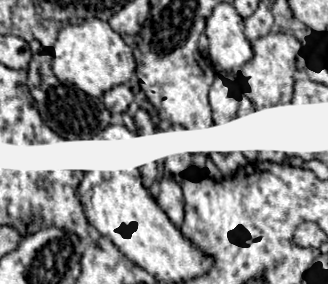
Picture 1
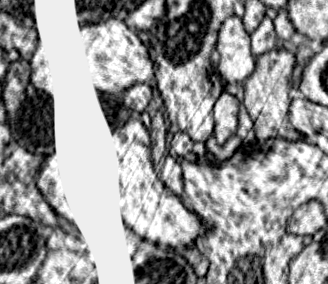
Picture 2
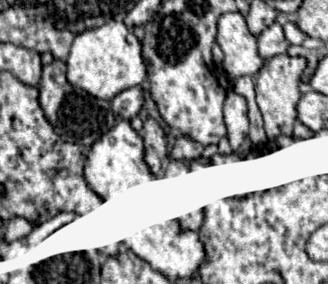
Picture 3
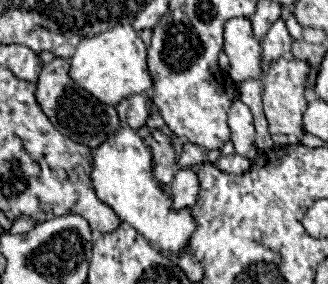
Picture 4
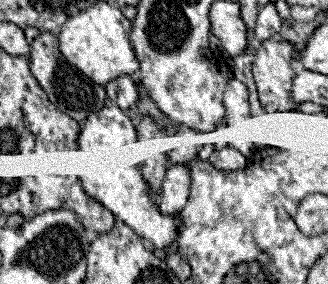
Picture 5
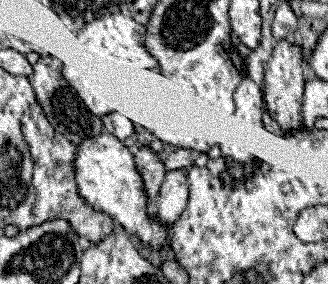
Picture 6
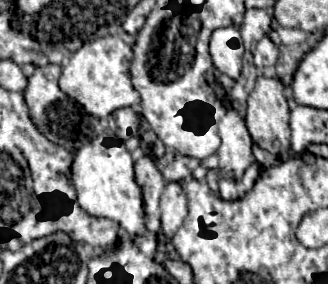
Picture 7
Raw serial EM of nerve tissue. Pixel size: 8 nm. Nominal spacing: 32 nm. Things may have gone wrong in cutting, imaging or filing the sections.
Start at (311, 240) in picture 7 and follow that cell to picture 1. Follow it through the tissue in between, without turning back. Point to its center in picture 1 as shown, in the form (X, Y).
(308, 236)

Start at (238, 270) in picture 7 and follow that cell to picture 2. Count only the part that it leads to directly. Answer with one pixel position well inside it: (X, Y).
(249, 258)

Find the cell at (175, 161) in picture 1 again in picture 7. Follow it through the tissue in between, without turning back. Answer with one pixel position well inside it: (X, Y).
(181, 167)

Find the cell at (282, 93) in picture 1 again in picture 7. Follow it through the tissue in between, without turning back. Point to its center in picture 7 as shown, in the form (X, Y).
(267, 118)

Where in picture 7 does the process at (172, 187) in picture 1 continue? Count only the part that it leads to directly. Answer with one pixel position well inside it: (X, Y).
(174, 211)

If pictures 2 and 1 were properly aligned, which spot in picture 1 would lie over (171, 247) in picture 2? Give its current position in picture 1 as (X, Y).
(158, 277)

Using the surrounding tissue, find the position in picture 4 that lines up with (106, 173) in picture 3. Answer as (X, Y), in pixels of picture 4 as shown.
(117, 183)

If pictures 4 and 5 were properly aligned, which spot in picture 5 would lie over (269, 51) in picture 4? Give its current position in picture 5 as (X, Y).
(259, 31)

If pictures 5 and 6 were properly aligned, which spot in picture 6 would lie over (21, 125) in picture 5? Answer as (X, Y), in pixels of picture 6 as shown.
(18, 145)

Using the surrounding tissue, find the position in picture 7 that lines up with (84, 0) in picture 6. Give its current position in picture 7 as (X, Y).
(69, 28)

